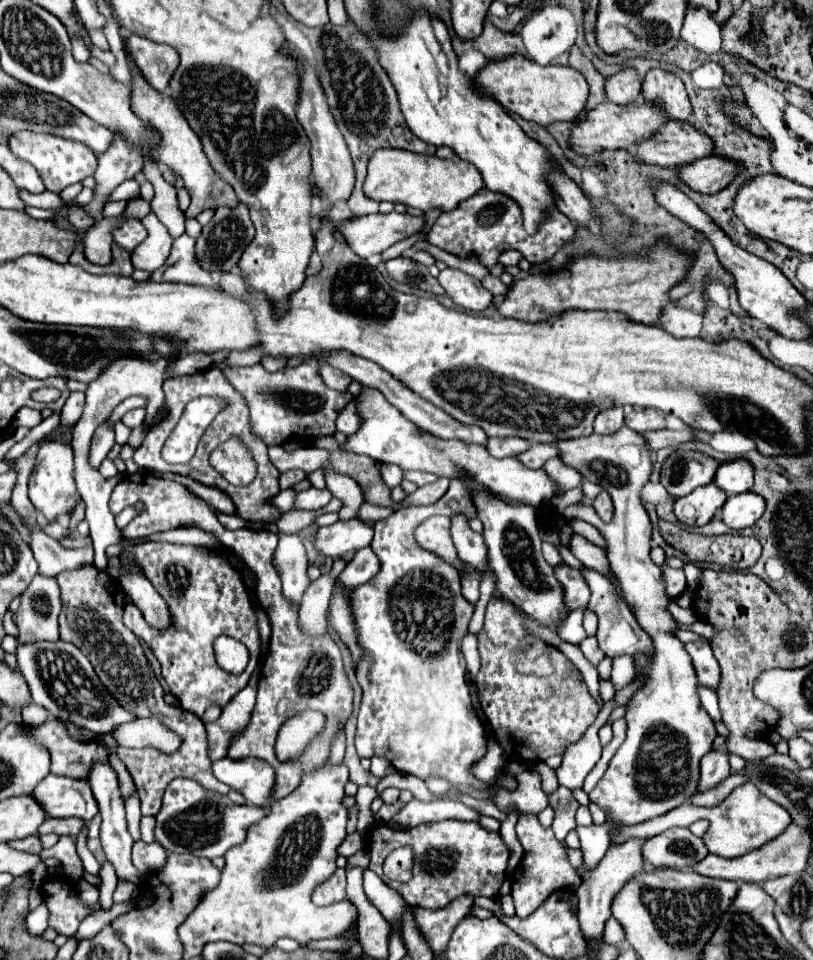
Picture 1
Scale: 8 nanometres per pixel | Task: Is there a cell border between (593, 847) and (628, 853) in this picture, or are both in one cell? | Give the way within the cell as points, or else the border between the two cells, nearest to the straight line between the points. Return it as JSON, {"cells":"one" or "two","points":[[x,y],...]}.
{"cells":"two","points":[[582,880],[585,880],[586,876],[598,867],[598,864],[602,861],[602,858],[604,858],[604,856],[606,855],[609,845]]}

